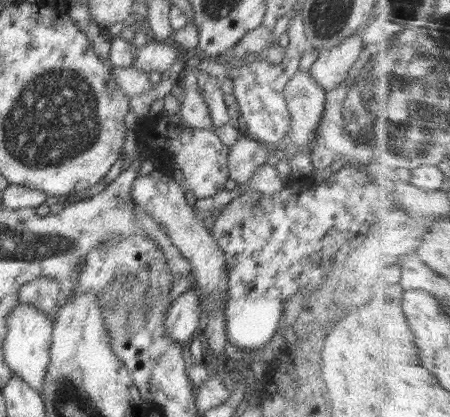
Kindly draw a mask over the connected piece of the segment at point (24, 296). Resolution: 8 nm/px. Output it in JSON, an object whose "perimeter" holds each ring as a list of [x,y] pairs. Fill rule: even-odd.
{"perimeter":[[[41,276],[18,288],[20,304],[32,304],[49,316],[54,315],[61,297],[59,283],[51,276]]]}

